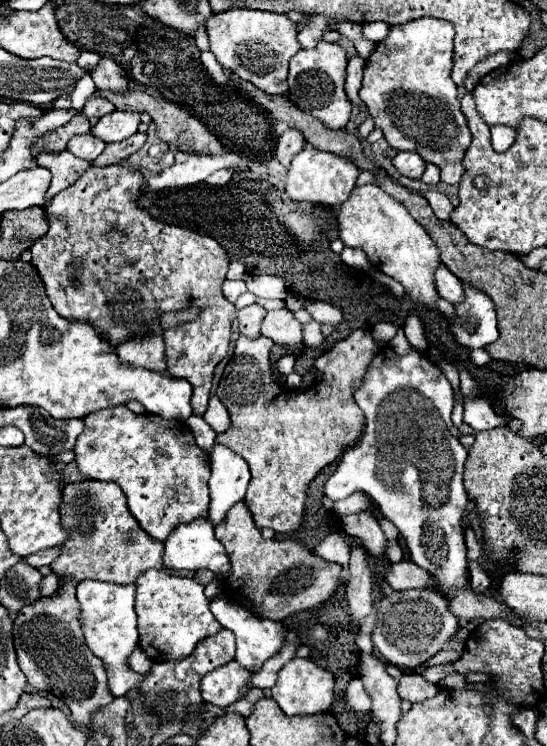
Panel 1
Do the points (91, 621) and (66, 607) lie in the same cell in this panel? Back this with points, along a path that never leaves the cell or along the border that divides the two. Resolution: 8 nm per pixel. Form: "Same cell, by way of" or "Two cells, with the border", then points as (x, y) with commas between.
Two cells, with the border (77, 583), (75, 595), (79, 604), (79, 621), (85, 636), (85, 643), (98, 658), (105, 662), (109, 687), (115, 697)

